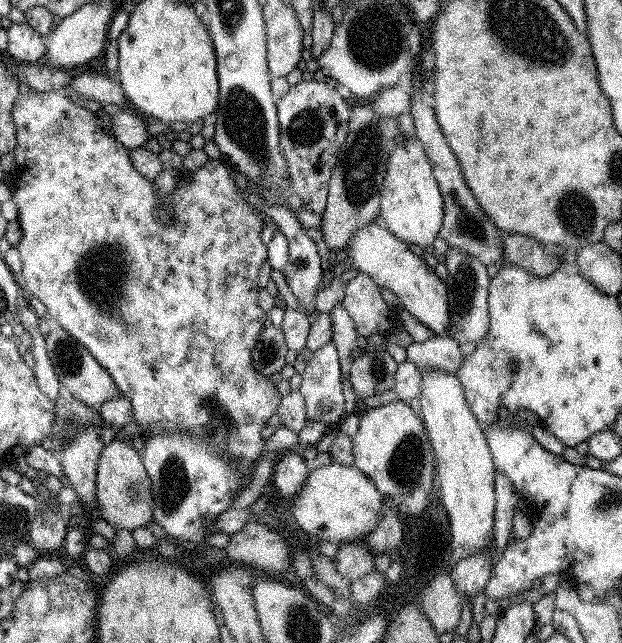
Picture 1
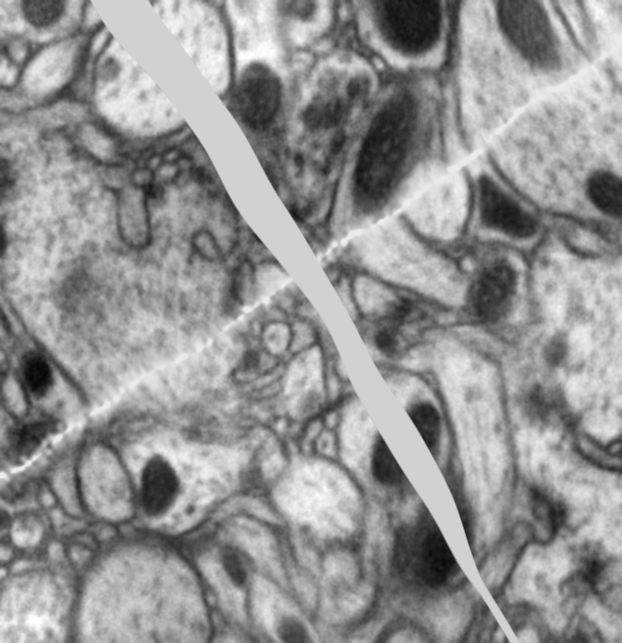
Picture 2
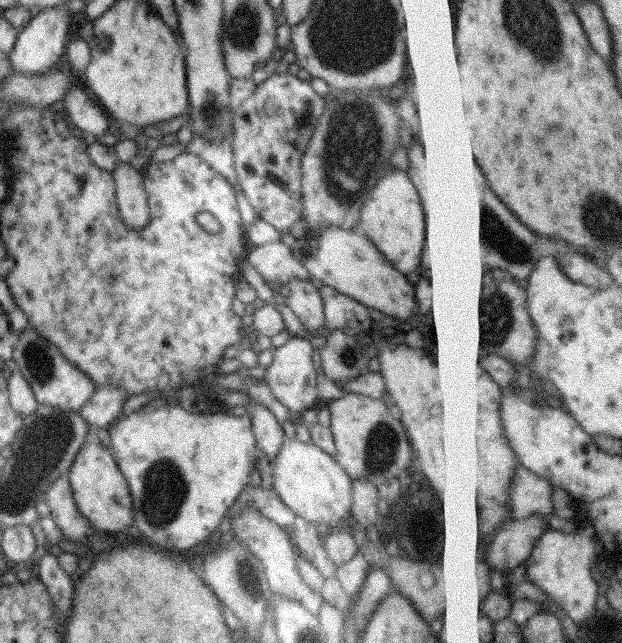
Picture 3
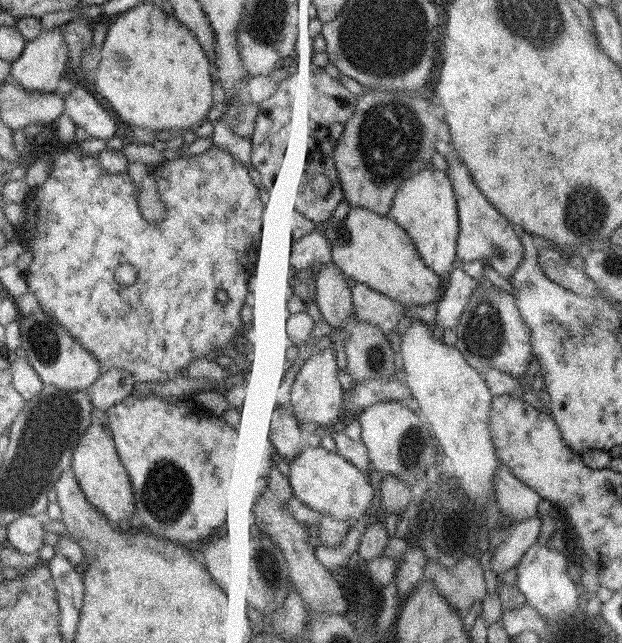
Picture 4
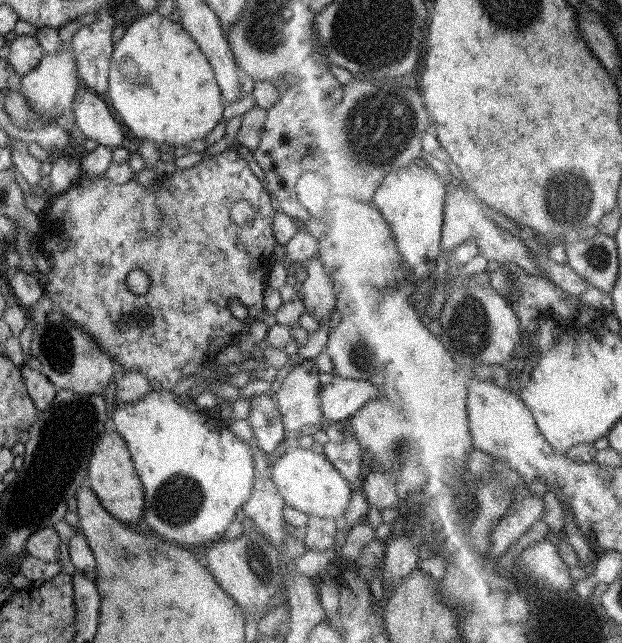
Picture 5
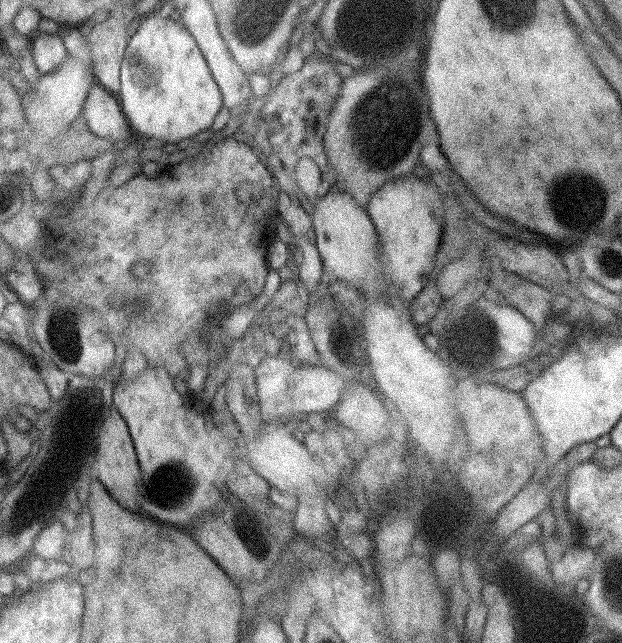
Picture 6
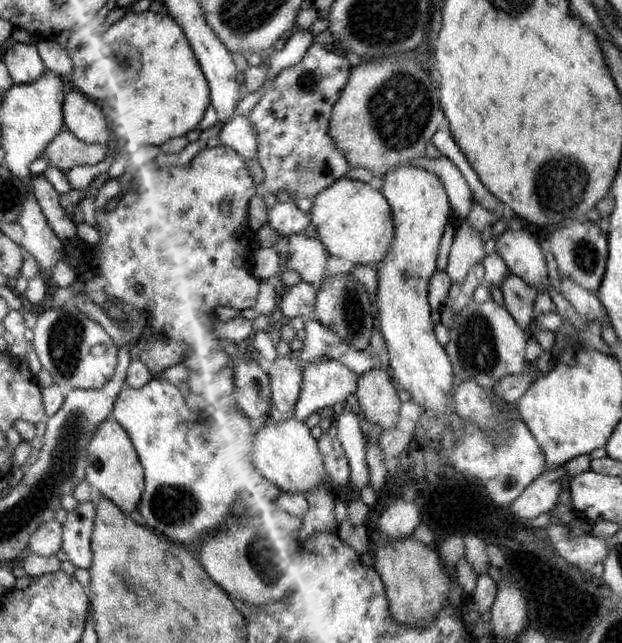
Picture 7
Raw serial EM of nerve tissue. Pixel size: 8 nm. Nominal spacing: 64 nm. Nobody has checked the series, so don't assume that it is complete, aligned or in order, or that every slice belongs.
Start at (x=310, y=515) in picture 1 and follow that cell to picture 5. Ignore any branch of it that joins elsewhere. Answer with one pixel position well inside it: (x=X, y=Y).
(x=307, y=481)

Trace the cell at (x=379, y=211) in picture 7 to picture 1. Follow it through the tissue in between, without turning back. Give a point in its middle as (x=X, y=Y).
(x=378, y=252)

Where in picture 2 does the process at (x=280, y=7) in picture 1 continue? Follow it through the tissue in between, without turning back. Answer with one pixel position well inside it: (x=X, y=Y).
(x=310, y=0)

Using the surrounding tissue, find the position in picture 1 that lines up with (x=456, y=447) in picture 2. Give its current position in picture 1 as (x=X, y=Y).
(x=437, y=462)

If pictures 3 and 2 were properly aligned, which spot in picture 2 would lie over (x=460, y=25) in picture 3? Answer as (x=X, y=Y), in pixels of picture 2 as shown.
(x=459, y=15)

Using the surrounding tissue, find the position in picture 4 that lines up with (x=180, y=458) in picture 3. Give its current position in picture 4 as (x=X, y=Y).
(x=183, y=459)

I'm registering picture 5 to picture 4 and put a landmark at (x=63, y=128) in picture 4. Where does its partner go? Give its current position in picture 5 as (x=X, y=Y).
(x=78, y=136)

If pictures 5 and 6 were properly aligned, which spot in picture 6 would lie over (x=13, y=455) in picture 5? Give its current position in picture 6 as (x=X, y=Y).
(x=29, y=442)

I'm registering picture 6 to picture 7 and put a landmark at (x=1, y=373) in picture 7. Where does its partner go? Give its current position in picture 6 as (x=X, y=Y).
(x=5, y=359)

